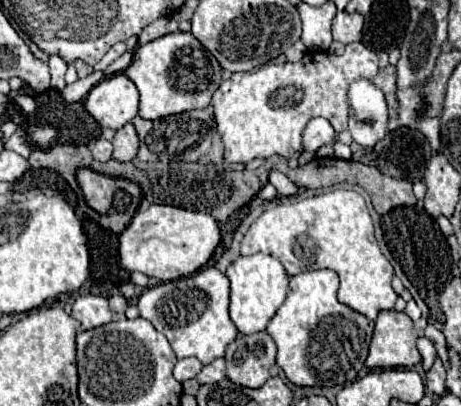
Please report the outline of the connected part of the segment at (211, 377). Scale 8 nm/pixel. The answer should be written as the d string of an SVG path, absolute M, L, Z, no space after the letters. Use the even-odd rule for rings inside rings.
M215 359L213 363L205 365L201 369L201 373L197 375L199 385L215 385L221 379L225 379L225 361L223 359Z

